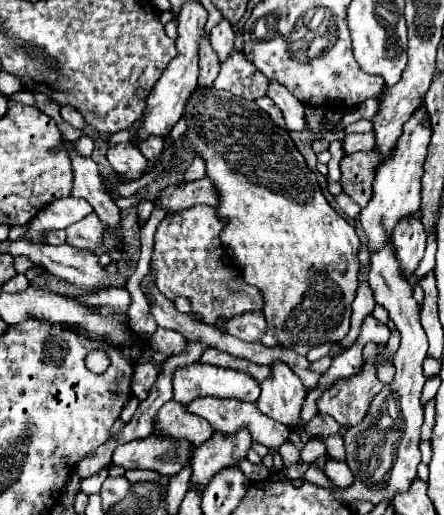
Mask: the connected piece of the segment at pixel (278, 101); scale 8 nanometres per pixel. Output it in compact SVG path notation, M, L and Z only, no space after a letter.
M270 82L268 96L282 110L288 130L302 130L306 126L306 120L304 120L304 104L298 102L290 92L286 92L286 88L282 88L282 84Z

